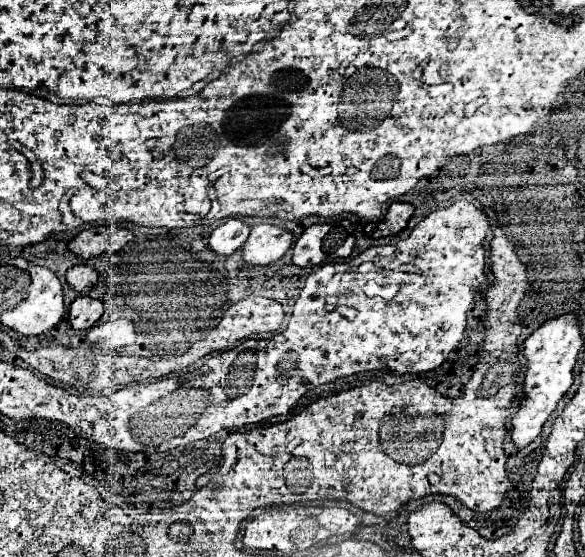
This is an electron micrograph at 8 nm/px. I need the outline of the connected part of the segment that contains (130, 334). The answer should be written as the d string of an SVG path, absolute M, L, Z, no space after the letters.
M115 319L111 323L103 323L103 325L95 325L89 329L87 337L89 343L107 349L107 351L119 351L125 345L135 343L137 339L137 331L135 331L135 323L129 319Z

